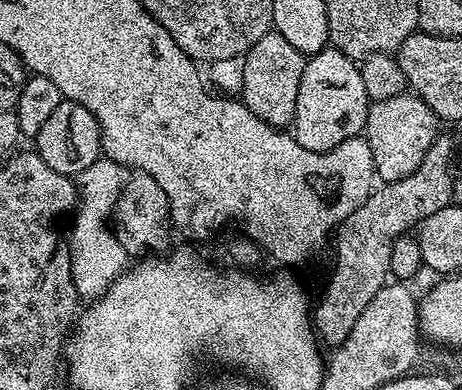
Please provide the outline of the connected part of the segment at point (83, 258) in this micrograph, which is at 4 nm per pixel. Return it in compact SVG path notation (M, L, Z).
M100 157L77 176L77 202L73 208L75 220L69 231L71 276L80 300L94 301L104 295L109 285L128 266L126 249L117 241L113 220L115 206L129 178L128 168L117 161Z

